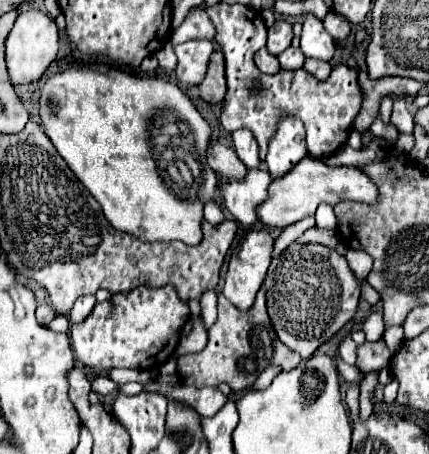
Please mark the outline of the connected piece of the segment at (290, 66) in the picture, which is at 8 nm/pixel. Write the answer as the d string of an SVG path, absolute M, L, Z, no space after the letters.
M290 46L288 50L284 50L284 52L278 56L278 60L280 60L280 68L282 68L282 70L300 70L300 68L304 66L306 56L302 54L300 48Z

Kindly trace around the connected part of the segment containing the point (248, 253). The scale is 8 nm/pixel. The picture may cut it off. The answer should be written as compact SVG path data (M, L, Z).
M248 230L248 234L242 240L242 244L232 252L230 262L228 262L228 272L226 272L222 294L238 310L250 310L252 308L256 292L260 290L260 286L264 282L264 276L268 272L270 260L272 260L272 246L274 246L274 238L266 230Z

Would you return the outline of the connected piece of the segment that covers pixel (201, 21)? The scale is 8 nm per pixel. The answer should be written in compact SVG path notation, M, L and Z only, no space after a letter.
M192 8L186 16L186 20L172 32L170 42L174 46L192 40L192 38L206 38L212 40L214 36L214 26L210 26L210 18L202 8Z

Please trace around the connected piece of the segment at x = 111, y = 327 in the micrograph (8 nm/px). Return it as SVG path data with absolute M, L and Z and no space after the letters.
M172 284L162 288L138 286L126 294L112 296L112 302L98 302L86 322L72 324L72 350L78 362L106 374L110 368L158 370L174 354L188 316L188 304L178 298Z

